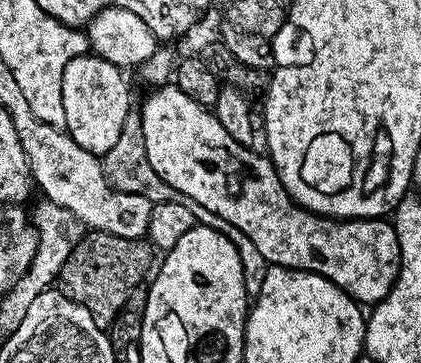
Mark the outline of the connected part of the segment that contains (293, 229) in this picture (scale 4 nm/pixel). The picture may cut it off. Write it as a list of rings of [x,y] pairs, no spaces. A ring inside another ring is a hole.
[[[166,83],[154,88],[150,93],[153,94],[142,103],[141,109],[139,108],[139,116],[141,126],[143,127],[143,143],[147,147],[147,163],[151,163],[155,175],[159,175],[159,179],[163,179],[163,183],[175,187],[175,191],[182,193],[193,205],[198,205],[215,215],[219,215],[225,220],[226,226],[232,227],[234,225],[234,230],[237,233],[247,235],[247,239],[251,239],[251,243],[255,243],[255,247],[259,247],[259,252],[263,254],[263,259],[269,265],[282,265],[285,269],[305,269],[308,273],[318,273],[321,277],[326,277],[331,283],[338,285],[347,296],[352,297],[354,301],[365,307],[377,305],[389,294],[401,270],[401,248],[399,247],[399,239],[397,238],[396,224],[389,222],[388,225],[388,220],[380,217],[334,219],[331,217],[322,217],[319,213],[312,213],[310,209],[304,209],[302,205],[294,202],[288,191],[283,187],[283,183],[277,174],[277,168],[274,167],[268,156],[261,154],[260,157],[259,154],[252,153],[254,150],[250,146],[241,145],[235,139],[231,139],[231,135],[227,135],[223,123],[219,123],[216,112],[210,111],[204,105],[200,105],[195,99],[183,95],[183,91],[179,91],[176,84],[173,83]]]

